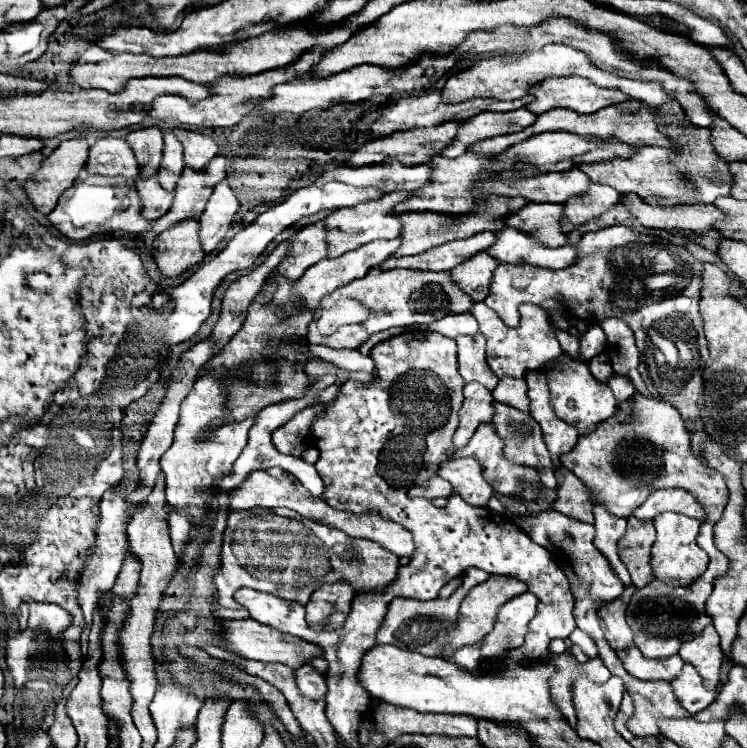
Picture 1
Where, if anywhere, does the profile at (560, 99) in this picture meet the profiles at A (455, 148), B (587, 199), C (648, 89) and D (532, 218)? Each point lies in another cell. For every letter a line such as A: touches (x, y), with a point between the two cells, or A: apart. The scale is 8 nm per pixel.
A: touches (530, 111)
B: apart
C: touches (584, 78)
D: apart

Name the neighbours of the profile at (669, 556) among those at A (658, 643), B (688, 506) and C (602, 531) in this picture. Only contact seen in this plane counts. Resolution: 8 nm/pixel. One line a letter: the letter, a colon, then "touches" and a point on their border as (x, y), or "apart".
A: touches (704, 569)
B: touches (678, 512)
C: apart

